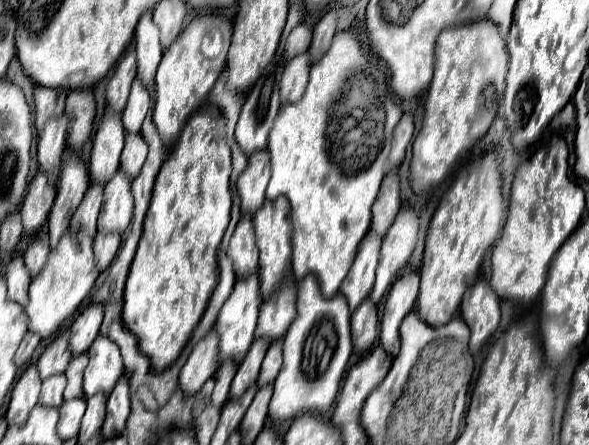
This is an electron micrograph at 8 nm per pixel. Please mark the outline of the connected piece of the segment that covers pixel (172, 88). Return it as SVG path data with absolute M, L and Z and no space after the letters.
M201 16L195 18L171 44L171 48L165 50L163 60L159 64L157 76L155 76L155 110L153 110L153 122L159 130L161 140L171 146L177 142L187 118L203 104L209 90L213 88L215 80L225 68L227 50L231 42L231 20L219 18L219 16Z

